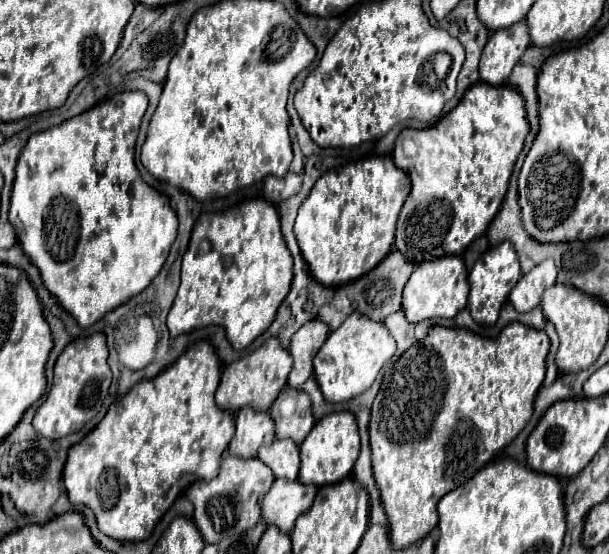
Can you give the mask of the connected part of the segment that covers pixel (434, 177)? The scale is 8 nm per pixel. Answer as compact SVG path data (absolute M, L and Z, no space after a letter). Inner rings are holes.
M483 81L471 85L459 105L433 127L403 129L395 141L393 161L399 169L409 173L411 193L399 215L395 247L413 263L431 261L443 255L463 255L467 245L487 231L499 211L507 193L509 175L523 151L529 129L523 95L509 85L487 85Z

